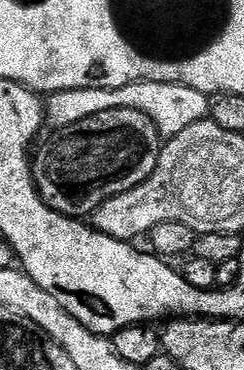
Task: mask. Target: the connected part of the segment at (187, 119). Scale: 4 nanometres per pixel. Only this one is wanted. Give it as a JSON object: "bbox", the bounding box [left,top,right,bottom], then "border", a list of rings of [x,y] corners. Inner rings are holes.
{"bbox":[45,80,210,138],"border":[[[138,80],[129,86],[121,86],[120,88],[82,88],[81,90],[61,90],[50,93],[45,100],[45,120],[48,125],[52,124],[53,127],[59,128],[55,130],[65,130],[69,126],[73,126],[77,122],[85,122],[85,118],[93,118],[105,110],[117,110],[118,108],[141,110],[141,114],[148,116],[153,122],[153,126],[157,126],[160,137],[170,138],[189,130],[189,126],[208,119],[207,111],[210,105],[208,93],[201,90],[193,90],[189,86],[170,84],[169,82]]]}

